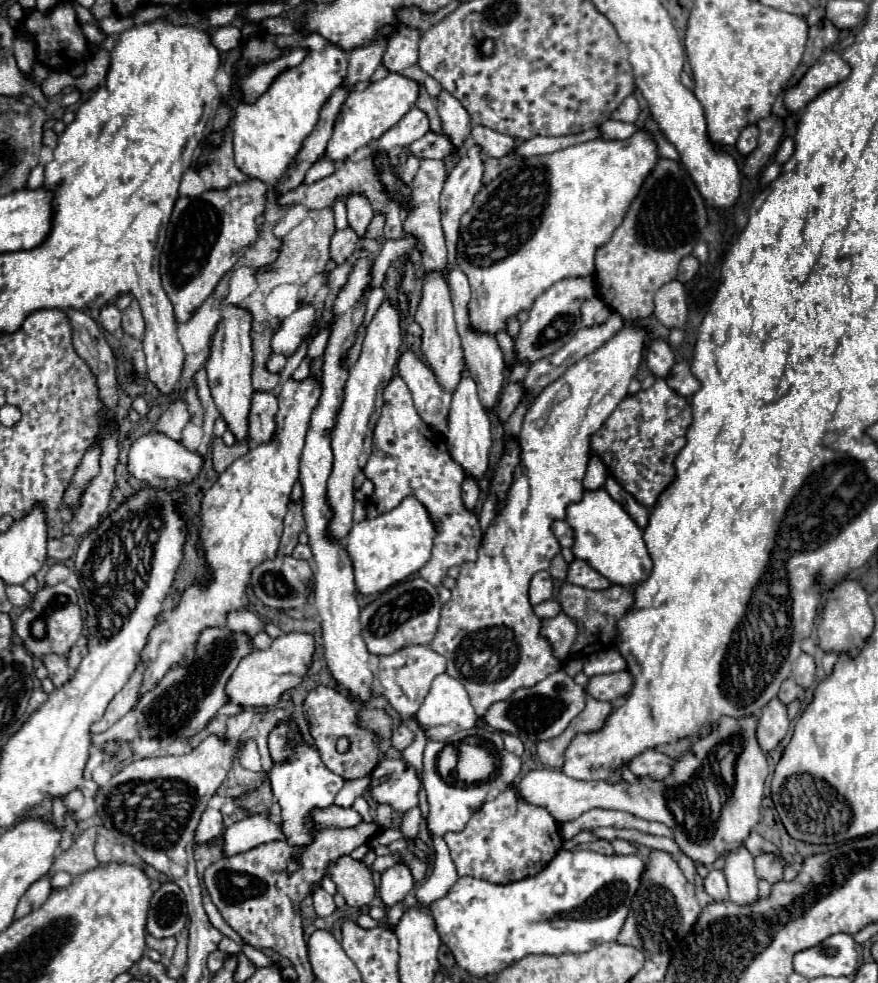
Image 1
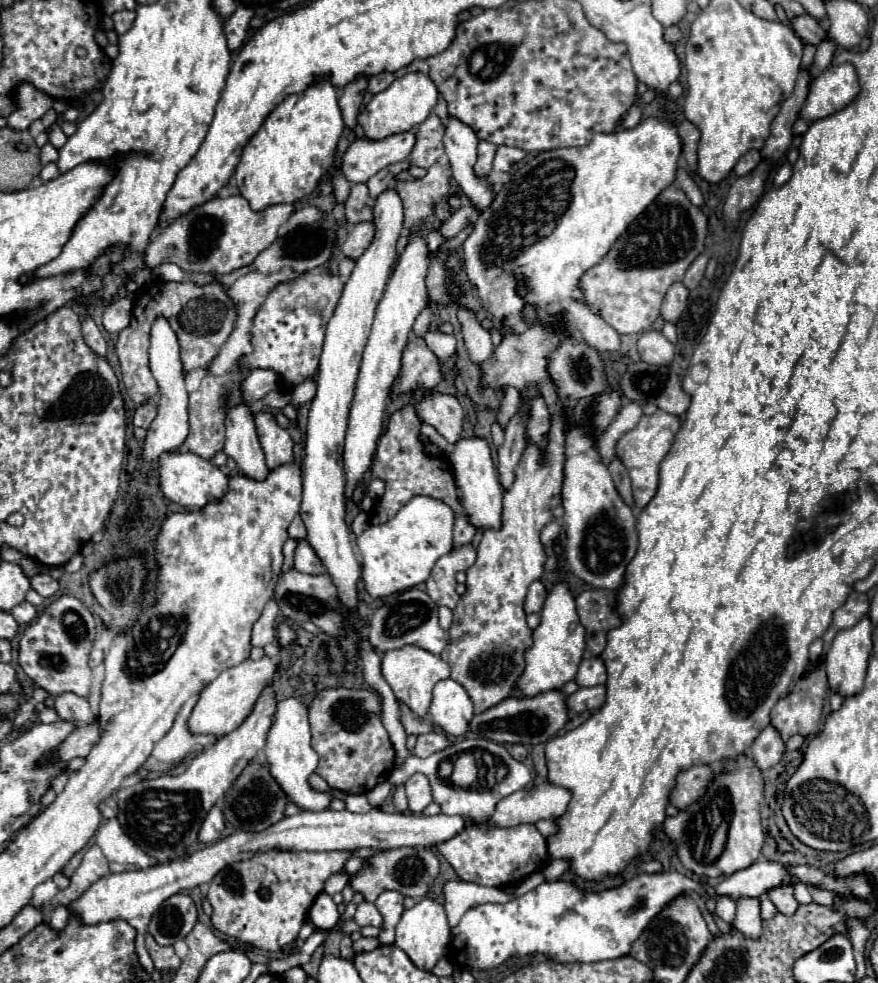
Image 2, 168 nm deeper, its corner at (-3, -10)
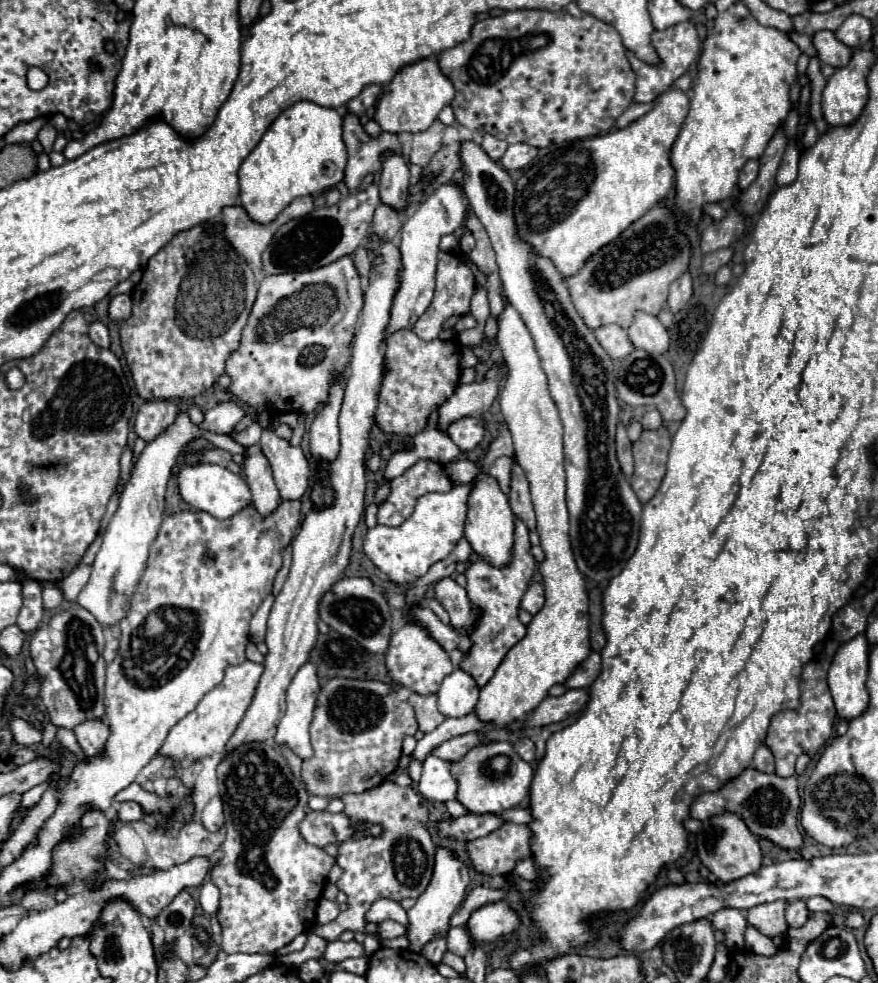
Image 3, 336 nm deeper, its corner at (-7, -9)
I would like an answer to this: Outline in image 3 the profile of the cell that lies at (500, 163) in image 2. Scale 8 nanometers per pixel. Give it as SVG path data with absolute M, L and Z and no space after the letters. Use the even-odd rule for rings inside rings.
M516 143L516 145L508 145L506 153L502 155L500 163L504 169L512 171L512 169L522 169L524 165L528 165L534 157L536 157L538 149L530 147L526 143Z

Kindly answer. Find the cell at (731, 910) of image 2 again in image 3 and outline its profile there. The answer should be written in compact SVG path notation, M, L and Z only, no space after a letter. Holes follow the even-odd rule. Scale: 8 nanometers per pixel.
M724 907L722 911L714 913L712 917L712 925L722 929L726 939L726 947L730 951L738 951L744 949L744 929L746 929L746 917L742 911L732 909L732 907Z

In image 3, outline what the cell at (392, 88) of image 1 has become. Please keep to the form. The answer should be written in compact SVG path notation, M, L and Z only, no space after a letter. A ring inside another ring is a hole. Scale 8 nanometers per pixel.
M434 57L416 61L412 65L406 65L386 87L382 97L378 99L374 121L382 127L382 131L388 133L416 133L424 131L432 125L432 121L438 117L444 105L448 105L454 99L454 87L450 79L440 71L438 61Z

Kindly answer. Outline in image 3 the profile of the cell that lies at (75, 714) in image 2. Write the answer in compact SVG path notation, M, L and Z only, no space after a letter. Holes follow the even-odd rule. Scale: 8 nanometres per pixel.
M86 719L86 723L80 723L74 727L76 739L86 755L98 755L108 739L108 727L102 719Z

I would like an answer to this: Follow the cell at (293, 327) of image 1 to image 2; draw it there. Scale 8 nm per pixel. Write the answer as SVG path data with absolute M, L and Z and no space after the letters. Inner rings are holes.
M328 270L320 274L302 274L294 280L276 284L262 306L258 308L252 324L252 352L240 356L238 366L242 370L268 368L280 376L282 388L292 390L300 382L314 378L318 372L322 342L326 324L334 314L338 298L342 294L342 280Z

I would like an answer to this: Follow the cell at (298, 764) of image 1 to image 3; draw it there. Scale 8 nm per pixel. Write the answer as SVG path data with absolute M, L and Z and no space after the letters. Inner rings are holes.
M304 663L300 671L294 675L286 691L286 713L278 723L276 745L288 747L302 761L314 755L308 729L314 719L318 691L320 691L320 685L318 685L316 669L312 663Z

